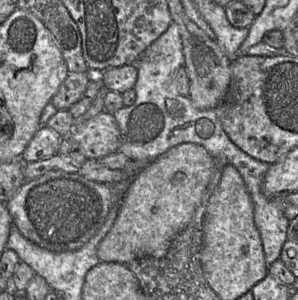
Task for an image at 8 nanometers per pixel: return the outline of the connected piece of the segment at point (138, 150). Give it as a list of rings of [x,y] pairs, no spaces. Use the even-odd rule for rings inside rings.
[[[172,22],[167,30],[150,44],[136,62],[137,80],[134,86],[135,102],[113,113],[120,131],[119,152],[130,160],[155,160],[169,149],[182,144],[194,143],[203,146],[215,160],[226,163],[228,153],[242,150],[224,131],[215,109],[201,110],[193,106],[190,98],[180,95],[175,85],[175,75],[184,66],[180,29]],[[168,99],[179,102],[183,109],[180,117],[170,115],[166,108]]]

